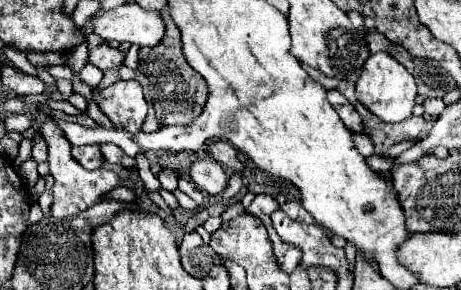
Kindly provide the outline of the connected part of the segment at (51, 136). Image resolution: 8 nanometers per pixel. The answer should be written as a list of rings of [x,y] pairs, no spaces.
[[[37,117],[37,127],[39,135],[45,137],[47,145],[49,145],[49,169],[51,175],[55,179],[53,185],[53,205],[51,205],[51,215],[61,219],[61,217],[73,217],[85,209],[89,209],[91,205],[99,203],[107,193],[111,193],[119,183],[121,177],[115,175],[113,171],[105,171],[105,169],[95,169],[95,171],[87,171],[83,169],[77,161],[73,161],[71,151],[69,151],[69,141],[65,141],[65,137],[61,137],[61,131],[57,129],[57,125],[53,125],[51,117]]]

